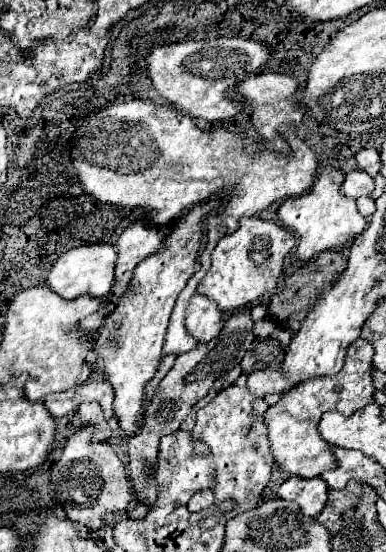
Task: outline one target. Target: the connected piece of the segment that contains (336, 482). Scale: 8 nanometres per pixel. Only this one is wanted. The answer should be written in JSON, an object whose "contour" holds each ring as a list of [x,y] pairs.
{"contour":[[[335,448],[335,456],[339,460],[339,466],[335,470],[327,470],[321,474],[321,478],[329,484],[331,490],[341,490],[347,486],[347,450]]]}

